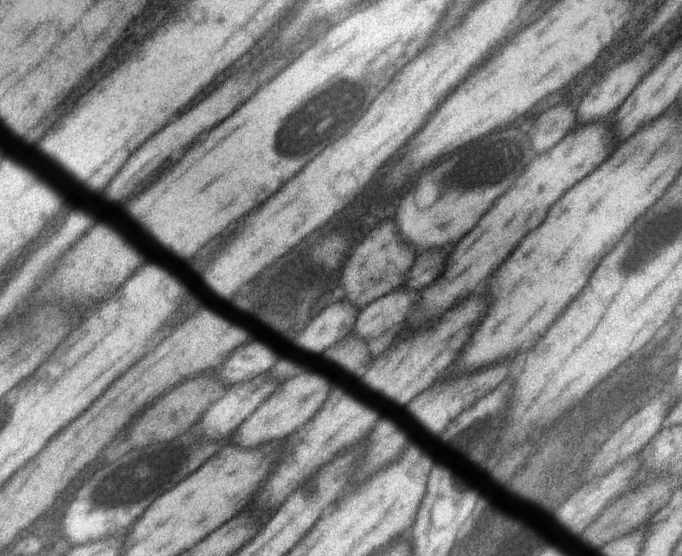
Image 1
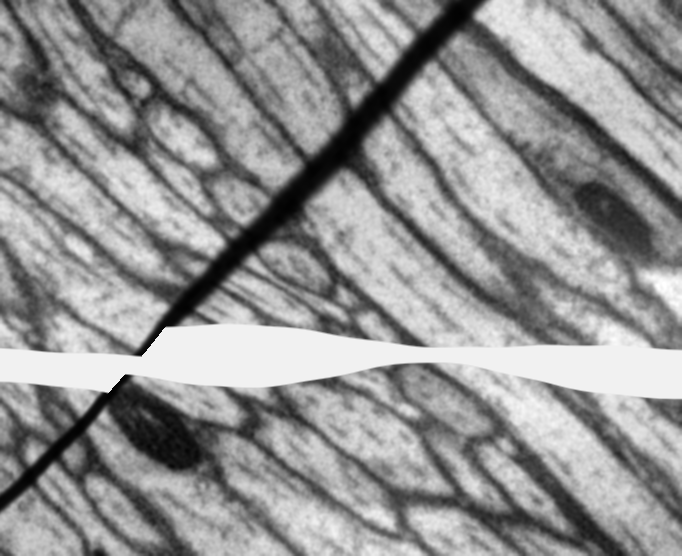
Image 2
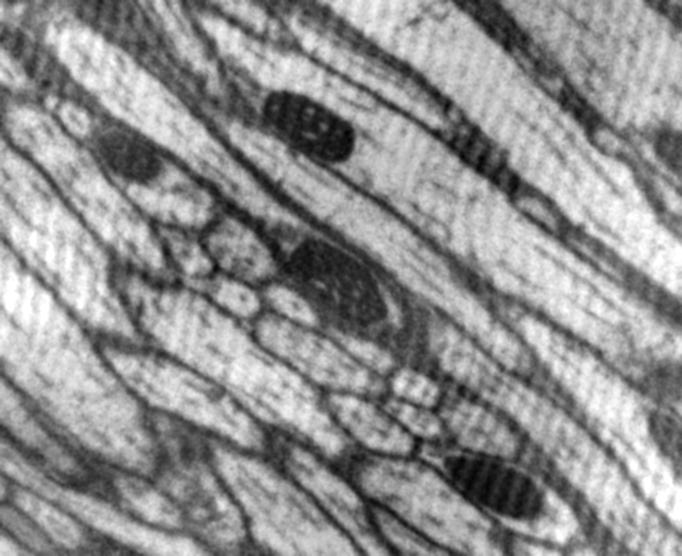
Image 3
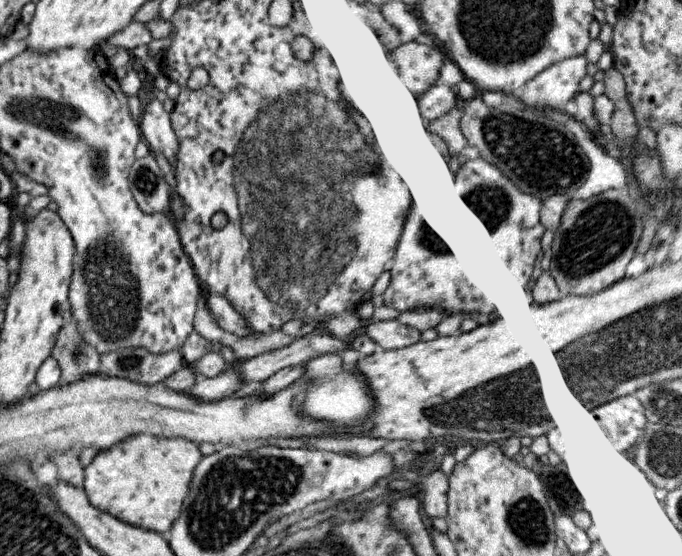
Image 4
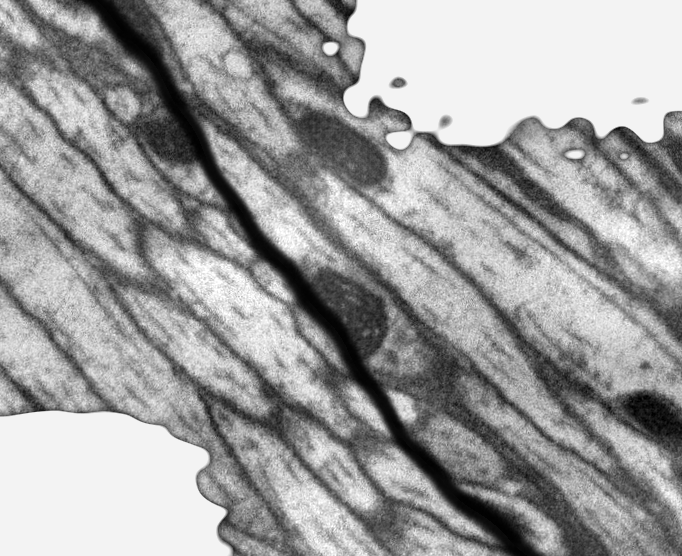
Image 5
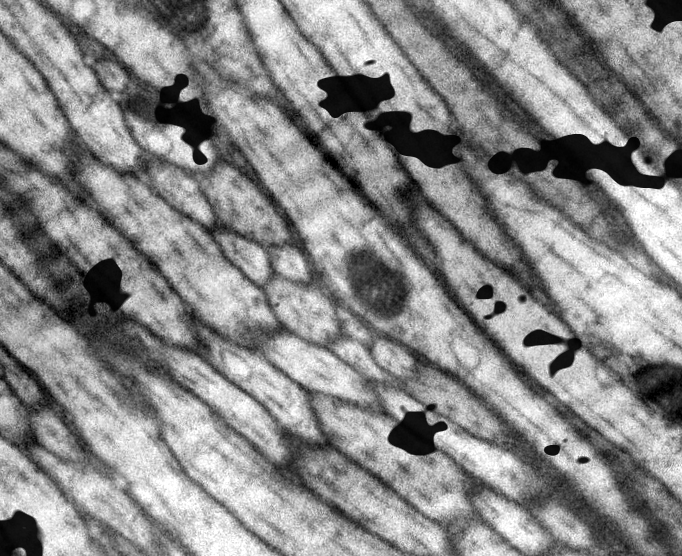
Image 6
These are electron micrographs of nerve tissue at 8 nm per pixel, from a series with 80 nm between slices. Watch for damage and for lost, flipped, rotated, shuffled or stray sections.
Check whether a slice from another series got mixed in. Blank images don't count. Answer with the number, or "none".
4

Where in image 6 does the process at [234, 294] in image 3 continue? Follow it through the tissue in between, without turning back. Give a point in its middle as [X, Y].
[253, 260]

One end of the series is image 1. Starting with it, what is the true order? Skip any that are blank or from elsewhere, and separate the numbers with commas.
1, 3, 5, 6, 2

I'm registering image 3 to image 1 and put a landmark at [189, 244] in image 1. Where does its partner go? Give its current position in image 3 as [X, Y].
[427, 223]

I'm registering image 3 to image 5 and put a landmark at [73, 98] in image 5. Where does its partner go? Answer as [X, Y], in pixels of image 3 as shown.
[21, 102]

